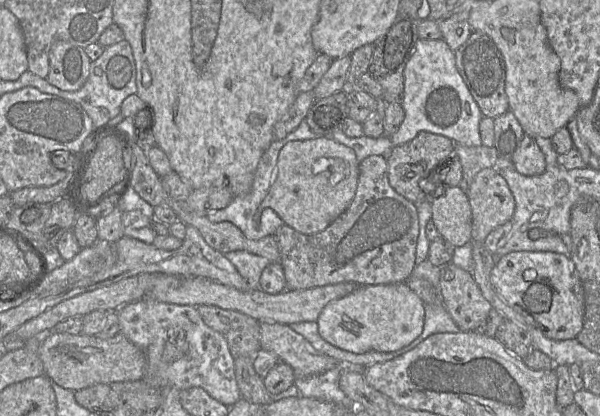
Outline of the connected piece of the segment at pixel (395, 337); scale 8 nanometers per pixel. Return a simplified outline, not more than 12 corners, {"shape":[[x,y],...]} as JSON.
{"shape":[[405,284],[329,302],[320,336],[342,350],[395,352],[423,330]]}

